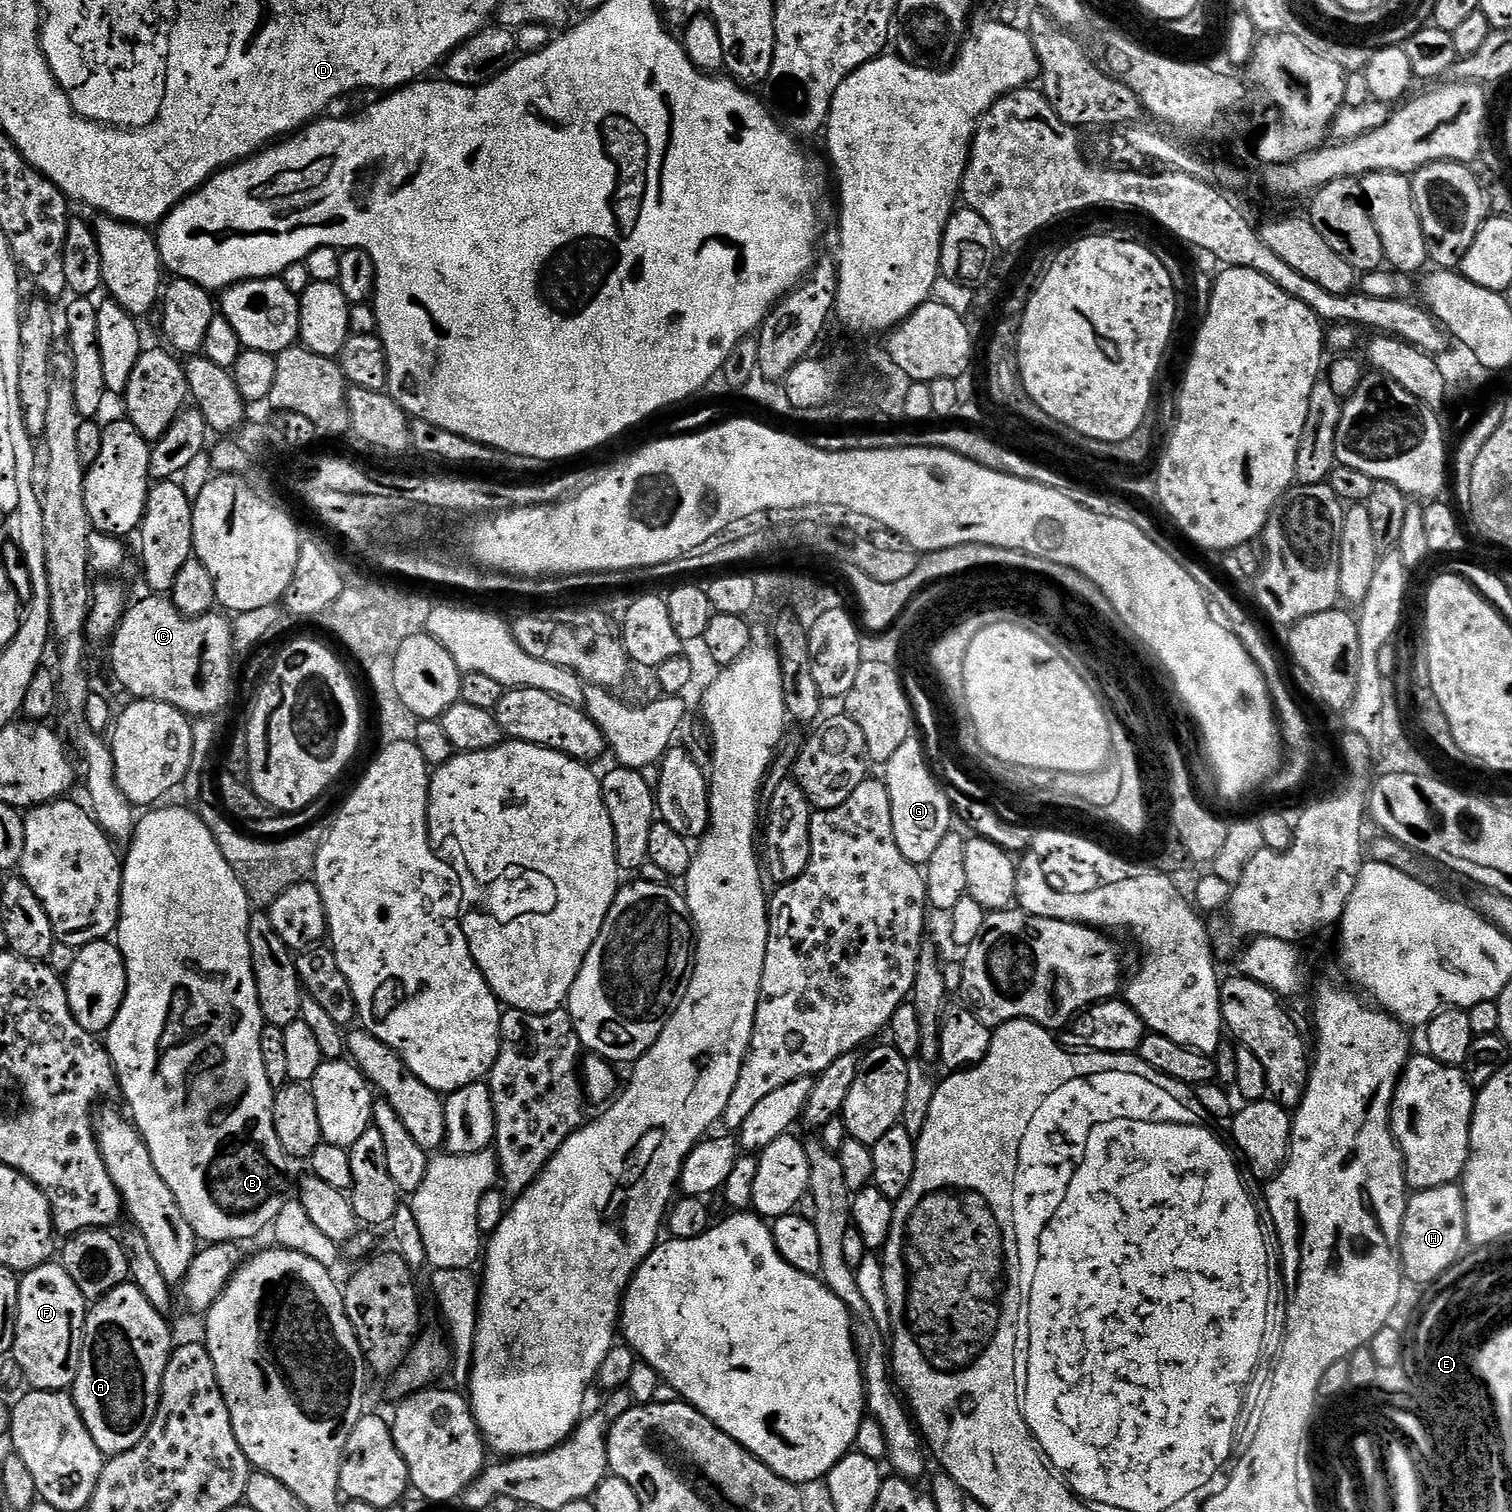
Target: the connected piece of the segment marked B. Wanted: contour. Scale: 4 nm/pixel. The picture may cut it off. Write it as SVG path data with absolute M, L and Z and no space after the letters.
M156 806L145 816L136 821L136 831L132 833L132 841L126 845L122 856L124 877L122 878L122 894L120 895L120 921L116 923L114 943L120 949L126 966L126 994L114 1022L106 1033L106 1047L112 1064L116 1068L116 1079L119 1091L124 1091L124 1100L128 1103L127 1111L140 1136L150 1150L150 1158L154 1158L154 1167L162 1174L162 1182L170 1186L170 1194L178 1198L178 1206L182 1206L182 1214L186 1214L186 1222L194 1226L197 1241L208 1244L231 1244L252 1240L260 1231L271 1229L272 1224L282 1214L282 1206L290 1199L288 1192L288 1167L290 1161L282 1150L282 1142L278 1142L278 1134L274 1130L274 1098L276 1093L270 1086L270 1078L266 1078L266 1065L262 1063L262 1030L264 1015L258 1002L258 990L254 982L254 970L250 958L250 942L248 941L248 918L250 901L238 874L226 862L214 834L202 822L199 811L188 808L164 808Z

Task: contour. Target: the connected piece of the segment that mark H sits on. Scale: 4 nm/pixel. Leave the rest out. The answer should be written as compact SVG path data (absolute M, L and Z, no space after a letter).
M1459 1183L1438 1186L1421 1192L1413 1191L1408 1198L1406 1214L1400 1231L1400 1261L1404 1275L1411 1283L1431 1286L1446 1270L1465 1255L1468 1244L1466 1202Z

